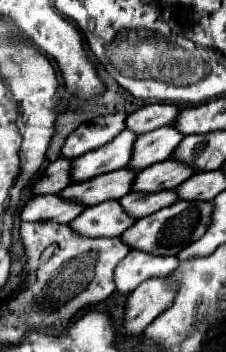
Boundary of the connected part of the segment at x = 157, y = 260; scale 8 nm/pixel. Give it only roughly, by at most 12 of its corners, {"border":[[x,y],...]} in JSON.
{"border":[[132,249],[116,267],[116,291],[178,269],[174,255]]}

